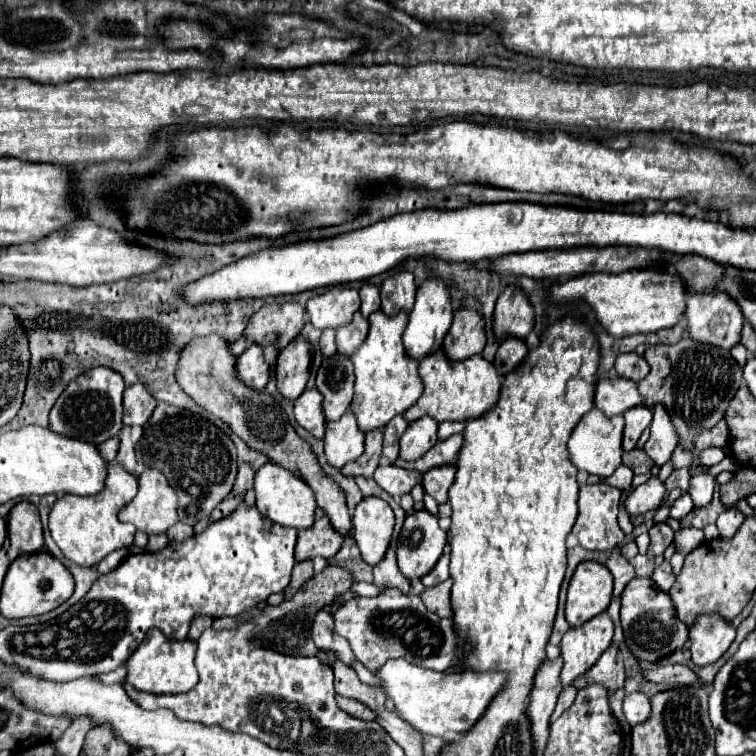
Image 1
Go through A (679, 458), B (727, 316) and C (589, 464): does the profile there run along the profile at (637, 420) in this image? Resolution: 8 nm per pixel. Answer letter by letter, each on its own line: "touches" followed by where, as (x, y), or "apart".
A: apart
B: apart
C: touches (622, 432)

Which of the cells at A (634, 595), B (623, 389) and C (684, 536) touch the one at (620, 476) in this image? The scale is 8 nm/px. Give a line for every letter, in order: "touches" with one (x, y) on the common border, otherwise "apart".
A: apart
B: apart
C: apart

